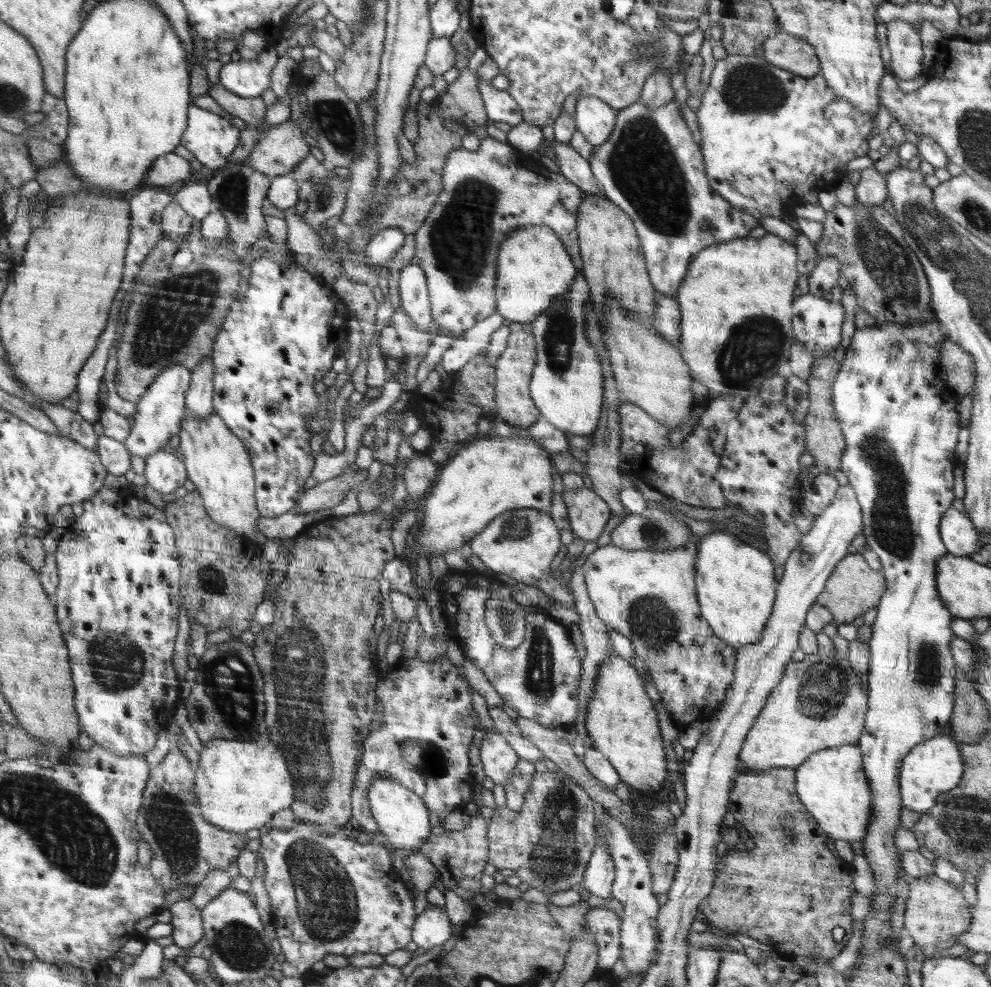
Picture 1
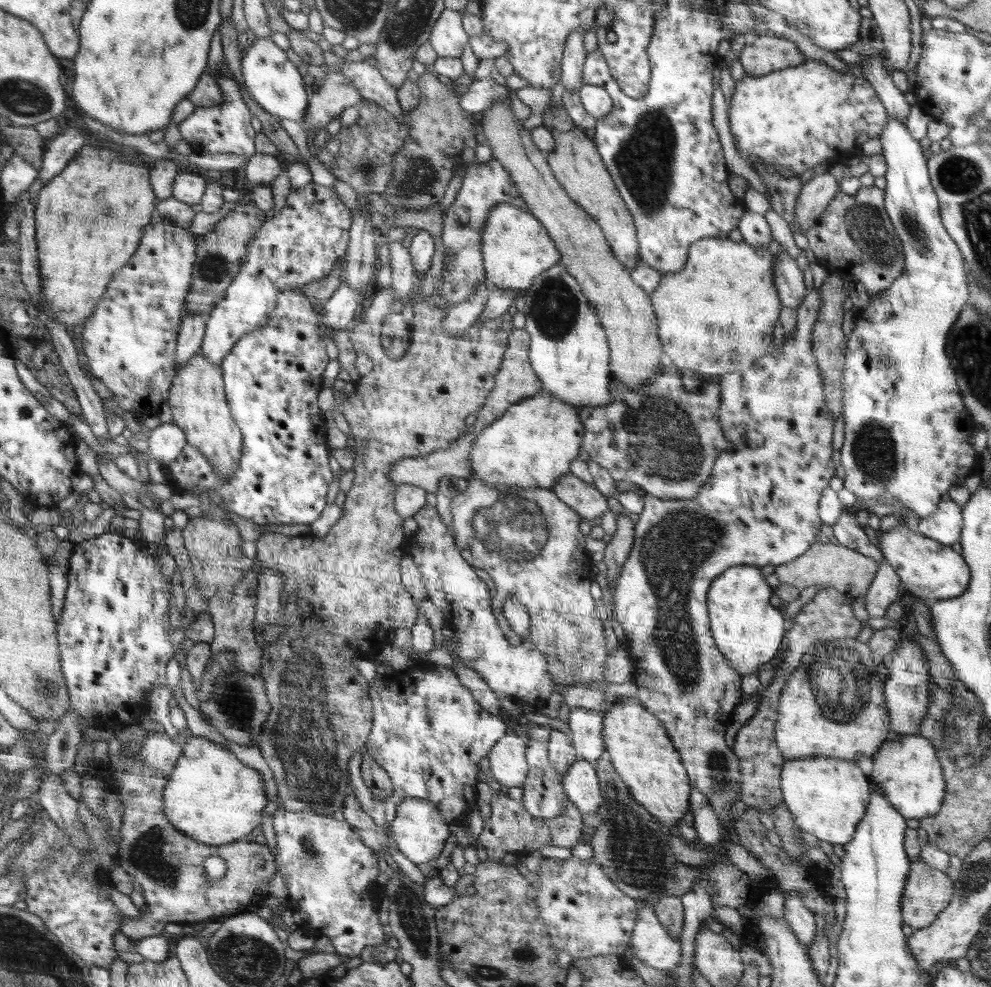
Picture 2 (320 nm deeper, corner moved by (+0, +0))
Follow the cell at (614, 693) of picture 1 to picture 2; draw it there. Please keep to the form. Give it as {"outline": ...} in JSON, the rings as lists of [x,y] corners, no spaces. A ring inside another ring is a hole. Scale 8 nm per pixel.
{"outline":[[[633,696],[621,698],[604,711],[603,739],[617,773],[626,778],[624,782],[633,797],[664,827],[678,828],[688,810],[690,782],[661,719]]]}

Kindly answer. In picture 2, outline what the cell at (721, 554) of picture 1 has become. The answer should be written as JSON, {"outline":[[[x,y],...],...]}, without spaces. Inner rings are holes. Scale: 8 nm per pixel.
{"outline":[[[754,566],[727,569],[710,590],[709,622],[714,622],[714,642],[730,664],[742,674],[758,672],[762,664],[778,654],[784,636],[784,618],[770,604],[772,588]]]}

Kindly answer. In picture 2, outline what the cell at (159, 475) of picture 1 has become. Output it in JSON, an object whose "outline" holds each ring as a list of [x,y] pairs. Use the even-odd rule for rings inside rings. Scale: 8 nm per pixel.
{"outline":[[[161,423],[147,432],[149,452],[154,460],[168,466],[187,444],[184,431],[174,423]]]}

